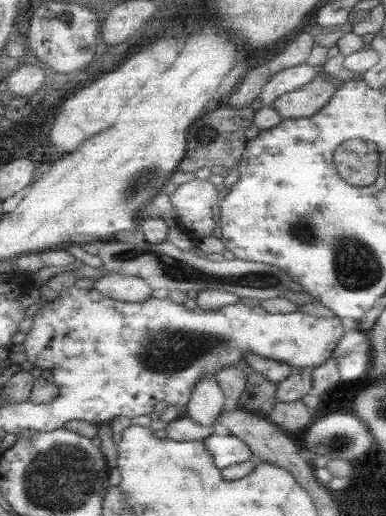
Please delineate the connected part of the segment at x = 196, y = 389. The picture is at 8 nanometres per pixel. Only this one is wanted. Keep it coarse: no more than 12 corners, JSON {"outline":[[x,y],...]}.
{"outline":[[212,375],[192,388],[184,416],[214,426],[229,402]]}

